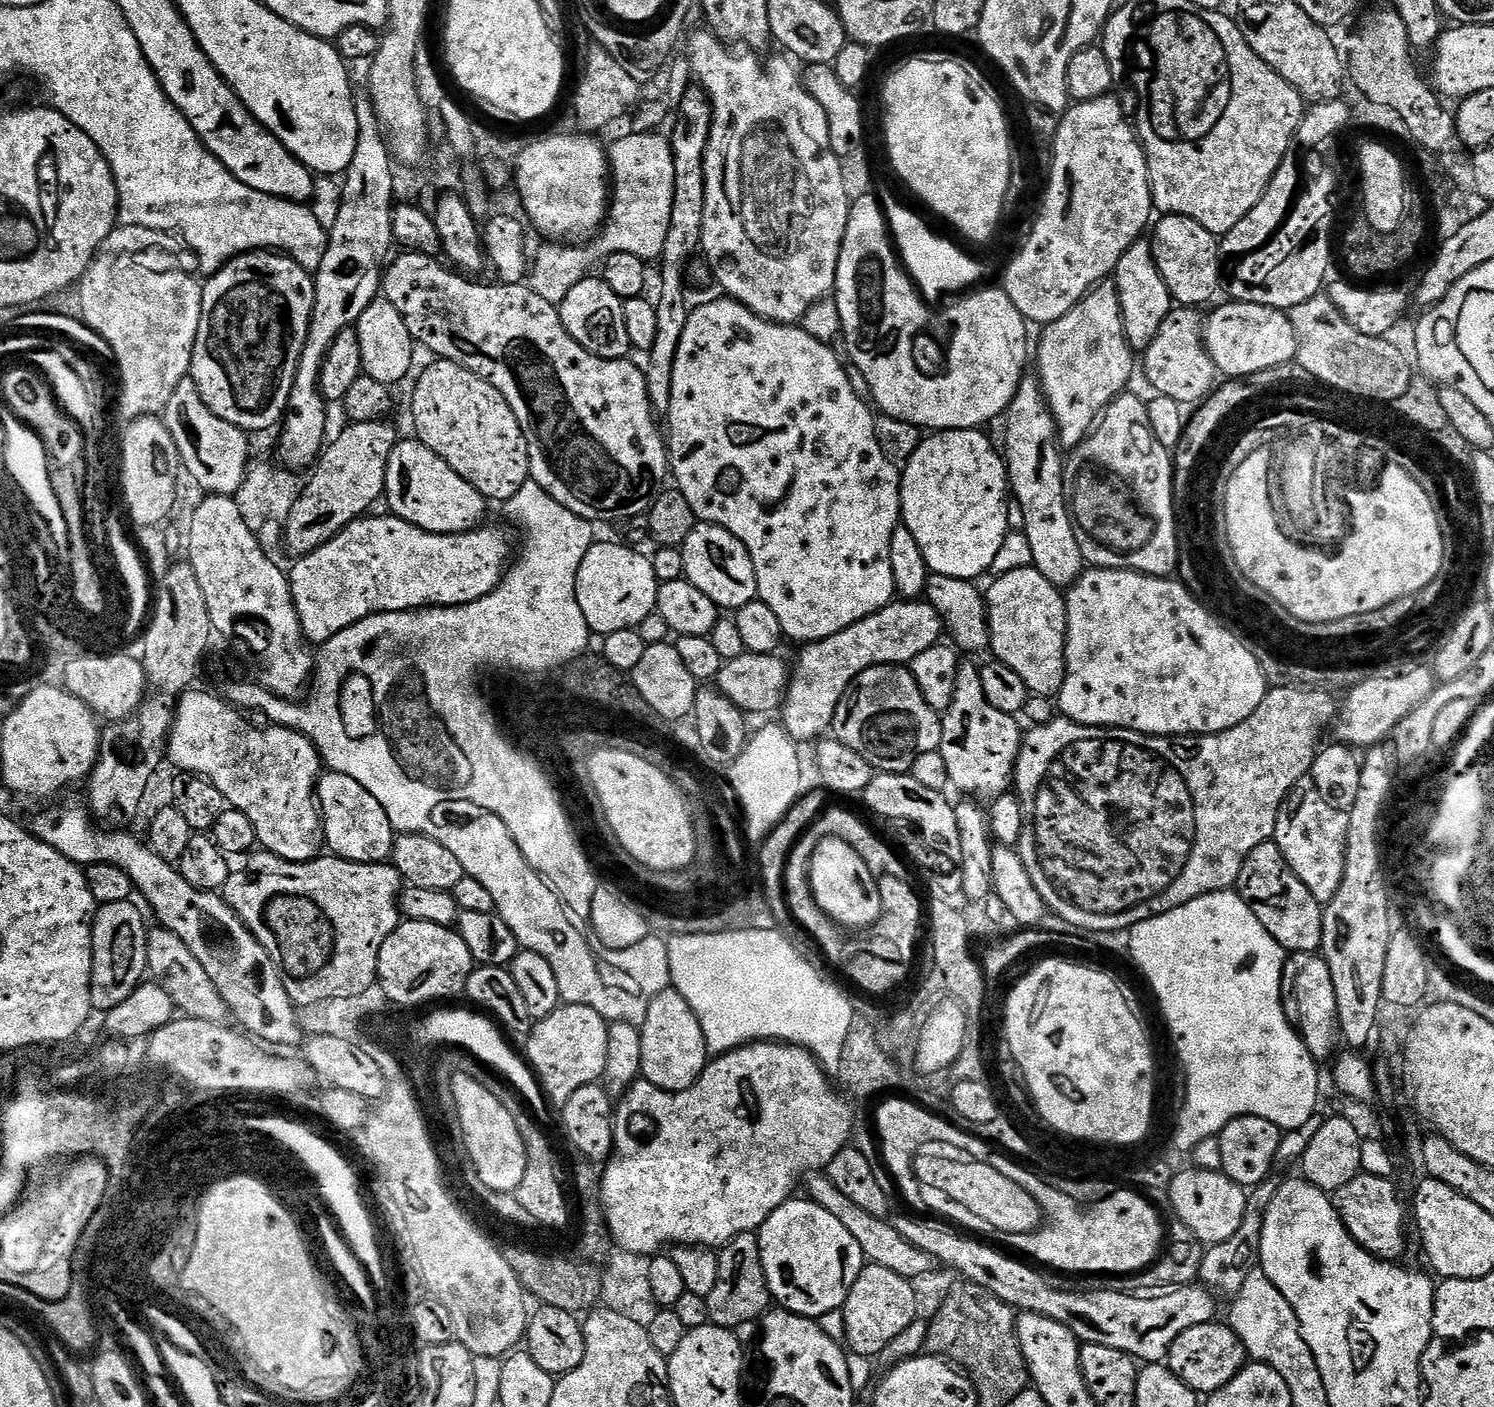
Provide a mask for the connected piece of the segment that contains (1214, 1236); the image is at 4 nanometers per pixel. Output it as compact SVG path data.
M1177 1171L1170 1187L1175 1219L1181 1220L1205 1246L1226 1242L1226 1238L1230 1238L1242 1223L1248 1192L1223 1172L1187 1171Z

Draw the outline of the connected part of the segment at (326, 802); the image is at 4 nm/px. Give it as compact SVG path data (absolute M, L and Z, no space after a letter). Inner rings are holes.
M325 771L316 784L316 803L324 822L324 843L331 855L359 864L383 864L391 861L398 833L390 826L382 802L346 774Z

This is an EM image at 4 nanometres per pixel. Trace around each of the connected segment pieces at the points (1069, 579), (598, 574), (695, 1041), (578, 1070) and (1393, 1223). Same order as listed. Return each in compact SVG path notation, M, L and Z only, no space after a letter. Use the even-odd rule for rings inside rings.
M1025 375L1020 381L1018 390L1010 402L1006 413L1008 433L1004 436L1002 452L1008 465L1008 483L1014 500L1021 504L1025 514L1025 528L1022 536L1028 539L1028 552L1032 555L1031 563L1057 588L1064 590L1076 583L1085 571L1086 561L1078 546L1078 538L1074 534L1072 513L1069 501L1066 499L1066 460L1062 453L1062 445L1056 431L1056 419L1048 408L1044 392L1040 388L1039 379L1035 375Z
M593 543L592 548L582 558L582 566L578 570L578 582L576 583L576 597L578 606L582 606L582 614L586 618L589 629L592 632L600 632L604 636L614 634L614 630L626 630L627 628L639 629L642 621L652 612L656 611L656 595L661 582L656 579L654 566L651 559L624 544L600 544Z
M671 986L658 994L658 998L650 1002L650 1010L646 1010L646 1018L639 1029L643 1079L667 1092L681 1092L698 1082L710 1063L710 1053L702 1026L698 1026L698 1018L682 994L678 994Z
M561 1003L554 1014L533 1023L532 1030L526 1037L526 1060L550 1103L562 1106L570 1094L574 1094L574 1090L595 1084L603 1077L606 1070L608 1025L609 1021L604 1020L598 1010L590 1010L590 1006L565 1003Z
M1361 1174L1342 1186L1332 1196L1332 1205L1338 1210L1350 1238L1379 1260L1403 1261L1404 1204L1396 1189L1396 1180Z

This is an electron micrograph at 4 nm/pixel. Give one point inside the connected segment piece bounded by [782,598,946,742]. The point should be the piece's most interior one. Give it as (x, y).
(826, 669)

